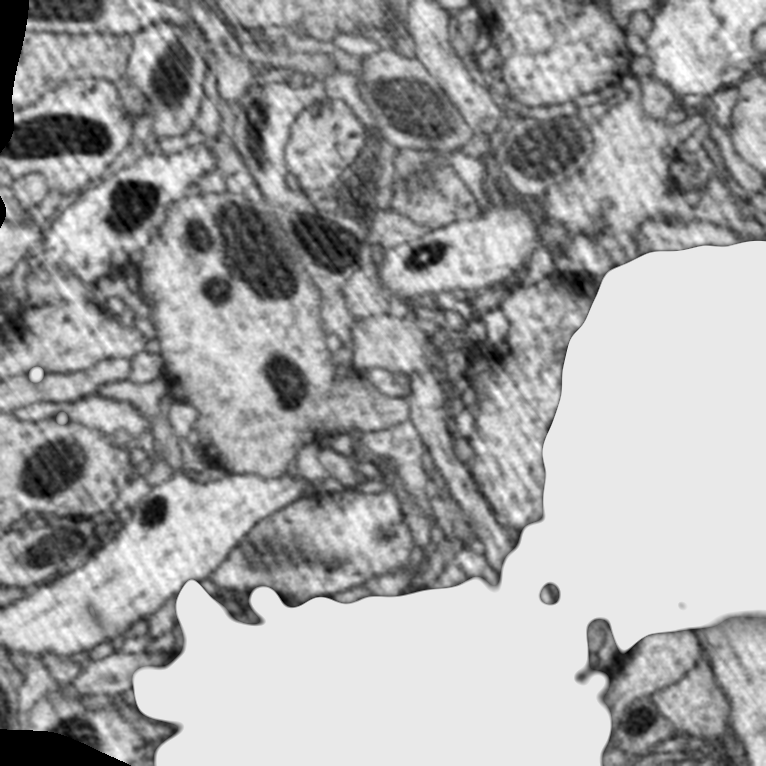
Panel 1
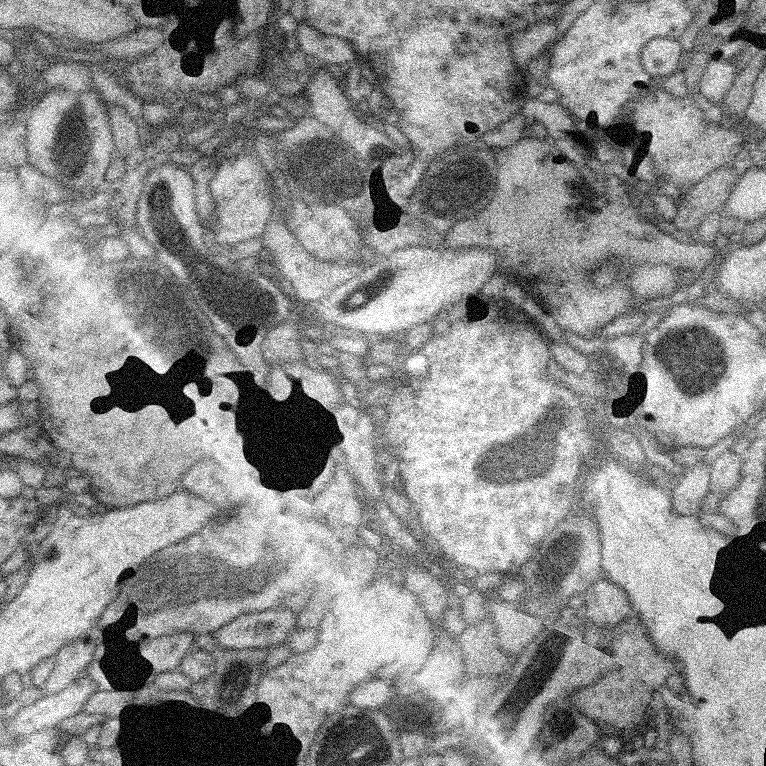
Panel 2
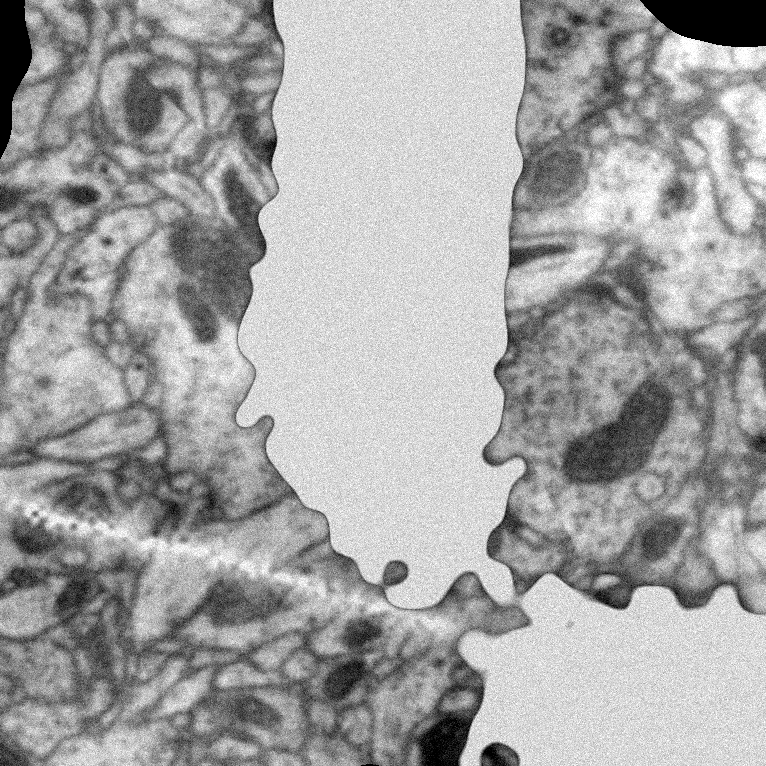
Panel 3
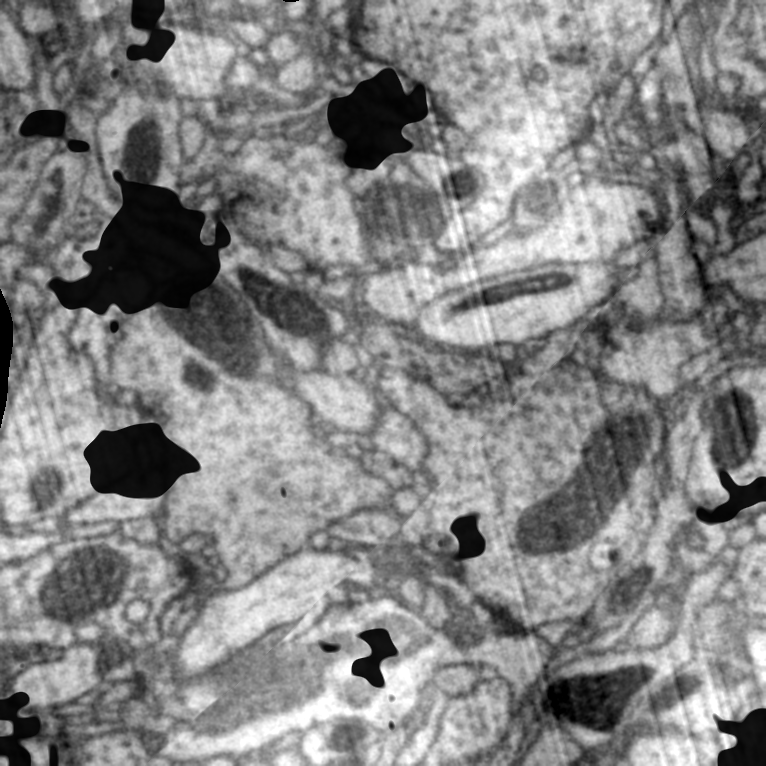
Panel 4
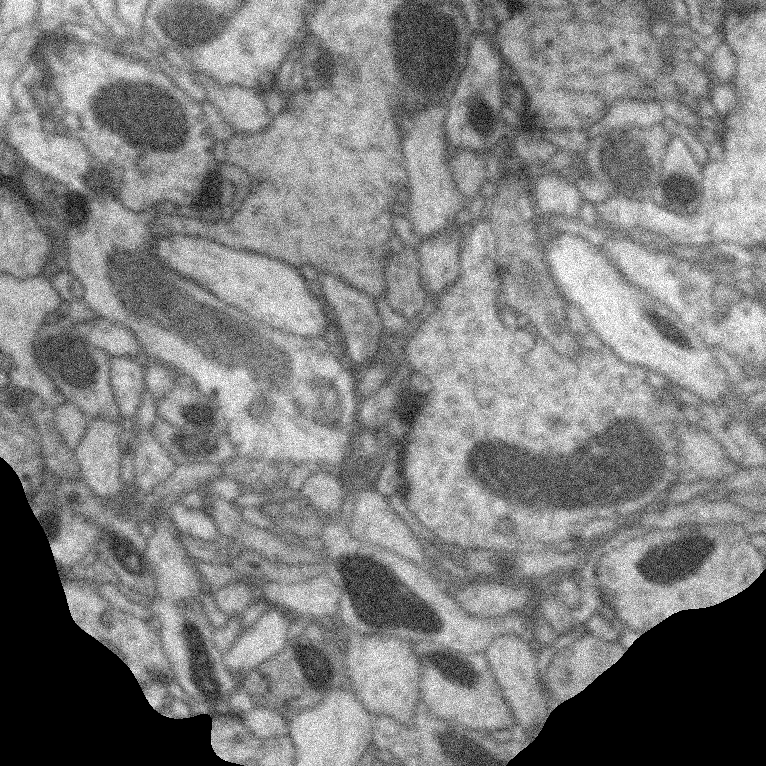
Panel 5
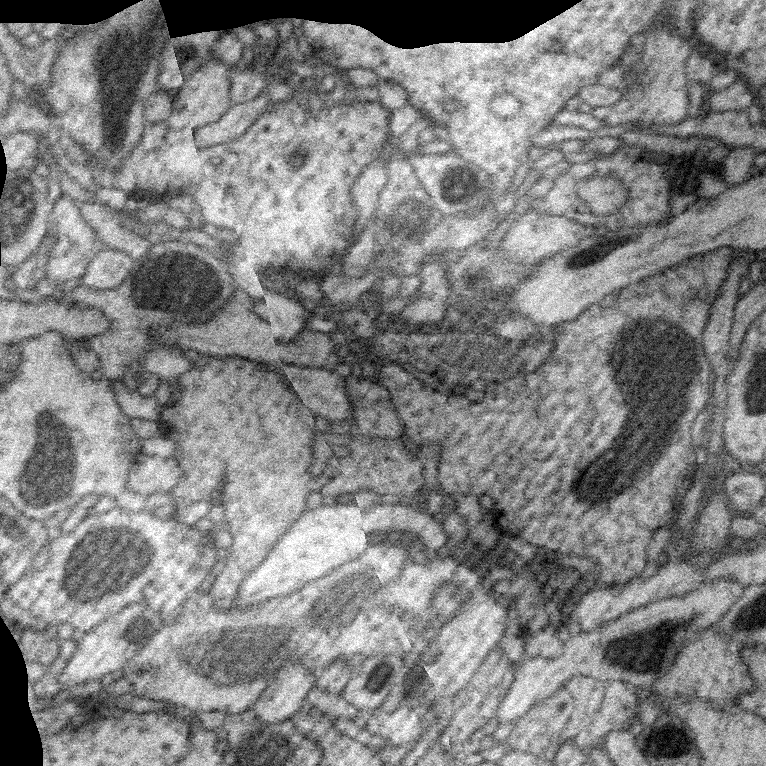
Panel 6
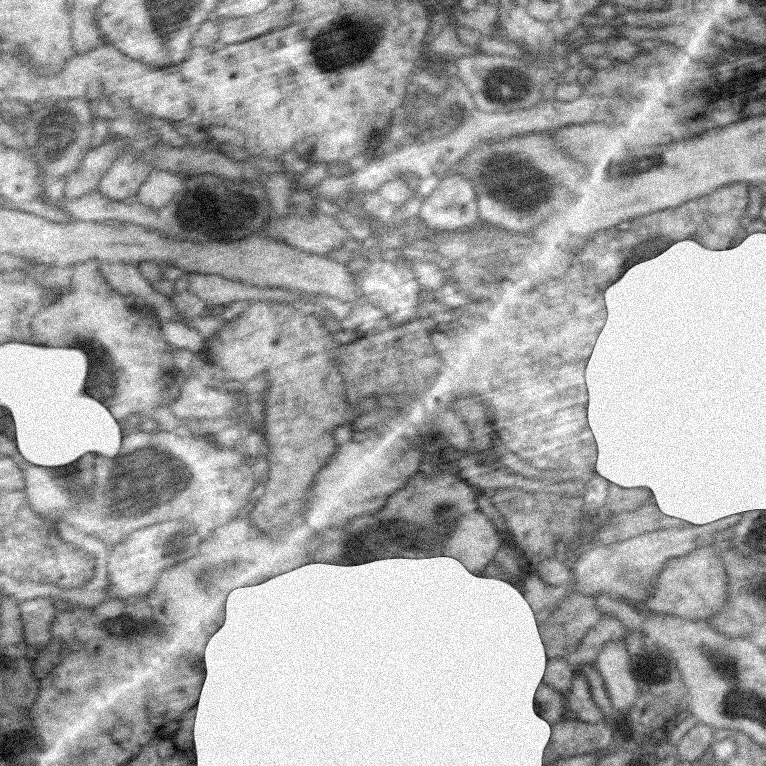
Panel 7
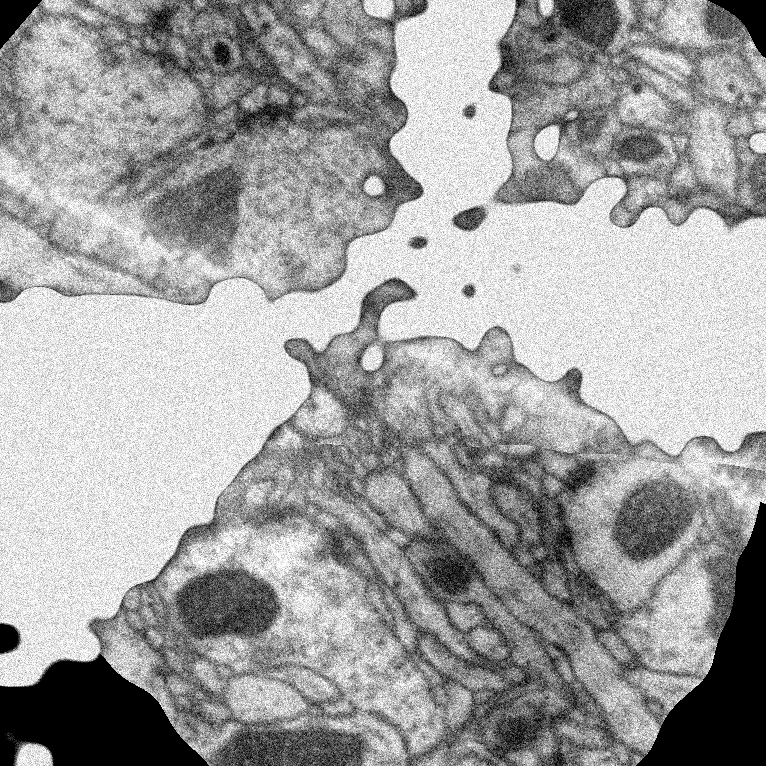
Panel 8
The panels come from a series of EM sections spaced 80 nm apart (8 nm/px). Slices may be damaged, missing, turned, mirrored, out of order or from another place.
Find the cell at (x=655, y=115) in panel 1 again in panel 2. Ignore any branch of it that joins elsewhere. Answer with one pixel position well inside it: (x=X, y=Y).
(x=557, y=123)

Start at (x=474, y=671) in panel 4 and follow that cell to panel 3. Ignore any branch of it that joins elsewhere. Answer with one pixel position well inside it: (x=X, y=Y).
(x=469, y=582)

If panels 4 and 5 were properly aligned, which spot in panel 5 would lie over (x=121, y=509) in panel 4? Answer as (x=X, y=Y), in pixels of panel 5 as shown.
(x=215, y=99)

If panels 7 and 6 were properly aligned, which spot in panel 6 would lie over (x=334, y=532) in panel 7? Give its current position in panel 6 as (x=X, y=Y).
(x=323, y=579)

